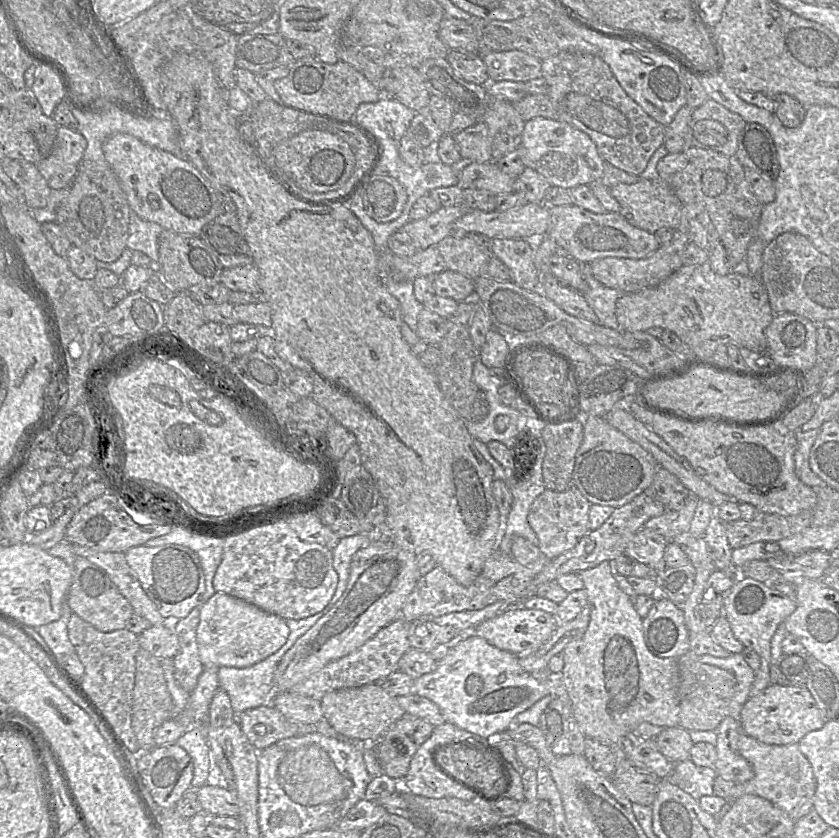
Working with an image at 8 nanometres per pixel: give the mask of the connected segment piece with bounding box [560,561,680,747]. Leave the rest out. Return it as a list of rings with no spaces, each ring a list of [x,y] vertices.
[[[603,561],[594,568],[579,572],[583,588],[587,591],[590,621],[585,633],[564,648],[564,667],[560,673],[580,731],[585,737],[611,747],[617,747],[619,741],[642,722],[674,727],[679,726],[680,717],[678,660],[674,657],[658,657],[648,649],[643,635],[643,618],[635,610],[633,599],[618,587],[614,573],[612,561]]]

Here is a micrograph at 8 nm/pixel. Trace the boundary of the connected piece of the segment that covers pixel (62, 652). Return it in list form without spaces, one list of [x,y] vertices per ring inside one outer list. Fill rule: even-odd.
[[[65,600],[60,619],[35,628],[50,648],[49,651],[52,651],[56,656],[67,656],[75,653],[67,630],[67,624],[72,614],[73,612]]]

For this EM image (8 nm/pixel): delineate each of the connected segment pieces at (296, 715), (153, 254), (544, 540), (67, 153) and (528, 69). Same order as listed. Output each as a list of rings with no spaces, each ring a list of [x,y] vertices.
[[[277,693],[272,705],[287,719],[299,723],[313,723],[323,717],[320,700],[297,693]]]
[[[130,208],[127,248],[132,251],[137,250],[145,253],[156,265],[159,255],[158,237],[163,230],[163,227],[159,224],[141,219]]]
[[[574,486],[563,492],[546,489],[532,503],[528,523],[537,537],[537,546],[549,560],[572,549],[589,531],[592,504]]]
[[[58,127],[54,146],[37,168],[51,189],[69,187],[87,148],[87,140],[79,131]]]
[[[519,50],[490,52],[482,59],[490,81],[525,83],[542,76],[542,61]]]

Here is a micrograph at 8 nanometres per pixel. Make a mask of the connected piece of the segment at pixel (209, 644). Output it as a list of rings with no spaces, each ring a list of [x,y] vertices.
[[[215,592],[201,605],[196,637],[204,667],[244,668],[276,652],[285,644],[289,633],[283,618],[224,592]]]

